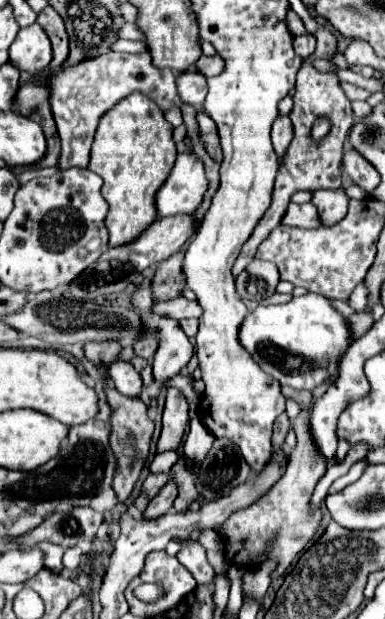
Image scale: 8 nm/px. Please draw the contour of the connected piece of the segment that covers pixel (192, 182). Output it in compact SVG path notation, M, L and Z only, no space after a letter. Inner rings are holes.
M183 152L177 156L169 178L155 194L159 216L175 216L195 212L207 190L205 168L199 156Z

